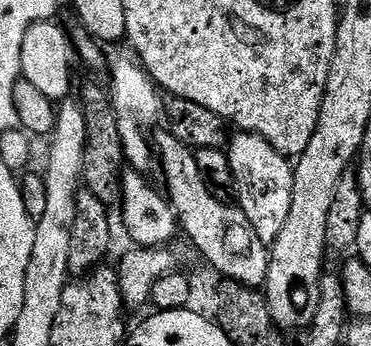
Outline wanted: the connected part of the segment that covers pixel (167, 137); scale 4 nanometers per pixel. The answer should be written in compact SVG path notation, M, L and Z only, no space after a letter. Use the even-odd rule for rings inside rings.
M168 131L154 137L154 149L158 154L158 165L164 172L164 185L168 188L167 200L176 215L182 233L192 240L192 245L205 257L209 266L220 272L221 278L240 281L253 287L263 286L268 270L269 246L258 239L248 225L246 215L235 204L216 198L200 177L195 165L195 152L184 146Z

